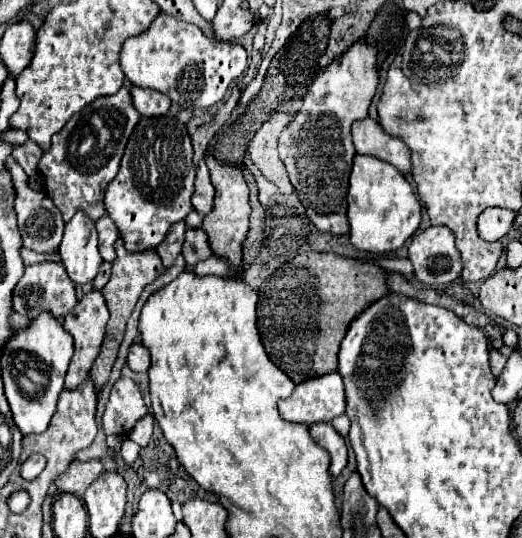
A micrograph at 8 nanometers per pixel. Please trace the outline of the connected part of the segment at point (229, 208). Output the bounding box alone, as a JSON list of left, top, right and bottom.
[201,154,251,264]

